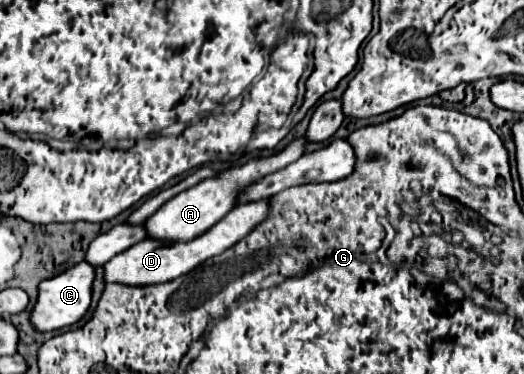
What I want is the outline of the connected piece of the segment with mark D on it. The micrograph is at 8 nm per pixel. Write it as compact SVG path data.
M262 199L256 203L234 207L212 229L208 229L204 235L188 243L168 243L168 241L156 241L156 239L140 241L138 245L126 249L124 253L116 255L104 265L104 281L128 285L128 287L146 287L146 285L158 285L158 283L166 283L176 277L182 277L190 273L194 267L198 267L200 263L204 263L206 259L224 253L242 237L246 237L266 217L266 213L268 213L268 199Z

